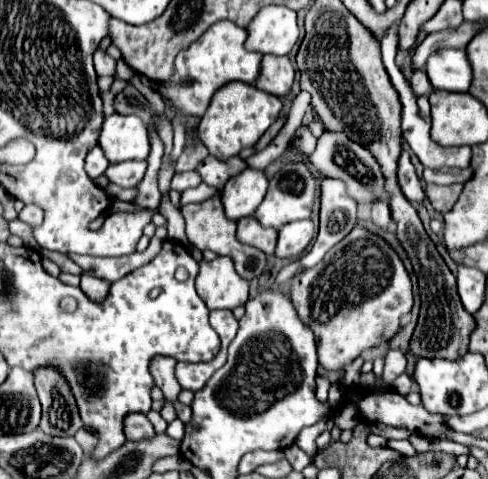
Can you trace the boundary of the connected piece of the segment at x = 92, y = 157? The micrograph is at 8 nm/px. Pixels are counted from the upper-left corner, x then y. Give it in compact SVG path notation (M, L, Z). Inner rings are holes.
M99 146L91 148L91 150L89 150L89 154L87 154L87 158L85 158L85 170L87 170L89 178L91 178L91 180L99 178L101 174L105 174L107 166L109 166L109 160L105 158L103 150L101 150Z

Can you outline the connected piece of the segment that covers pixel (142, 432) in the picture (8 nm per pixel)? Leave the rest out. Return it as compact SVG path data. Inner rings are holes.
M133 412L133 414L129 414L129 416L125 418L123 426L125 426L123 432L125 432L127 440L131 440L131 442L149 440L149 438L155 436L155 430L153 430L151 422L149 422L147 416L141 414L141 412Z

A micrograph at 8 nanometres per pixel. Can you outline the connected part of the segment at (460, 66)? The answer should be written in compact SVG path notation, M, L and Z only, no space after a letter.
M439 48L429 56L425 70L437 90L467 92L471 86L471 64L465 50Z

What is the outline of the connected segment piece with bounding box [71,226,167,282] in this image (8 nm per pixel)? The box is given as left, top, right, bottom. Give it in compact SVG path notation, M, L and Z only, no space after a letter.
M161 226L157 228L145 252L133 252L121 258L93 258L93 256L79 256L79 254L73 254L71 258L83 268L83 274L103 278L107 282L115 282L127 276L129 272L133 272L135 268L151 262L153 256L157 256L157 250L161 250L161 244L165 242L165 238L167 238L167 228Z

